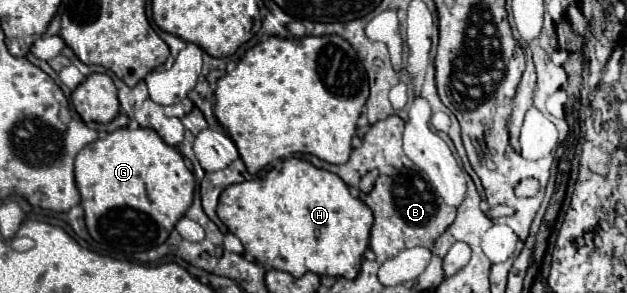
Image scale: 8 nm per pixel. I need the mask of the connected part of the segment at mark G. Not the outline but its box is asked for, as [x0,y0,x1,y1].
[75,129,195,253]

